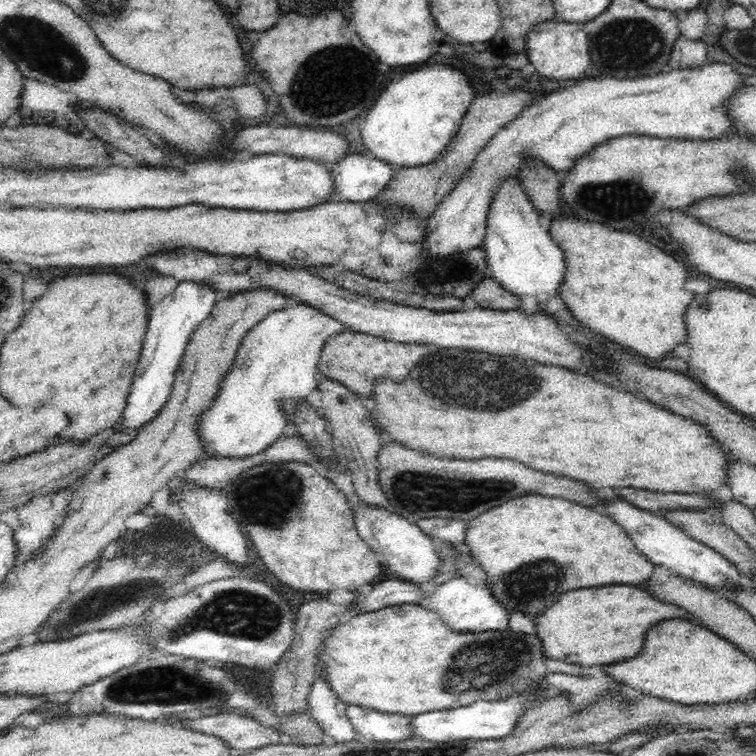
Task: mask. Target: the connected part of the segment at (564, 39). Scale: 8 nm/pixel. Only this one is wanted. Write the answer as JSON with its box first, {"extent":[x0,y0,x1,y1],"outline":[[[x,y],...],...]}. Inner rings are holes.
{"extent":[524,20,590,80],"outline":[[[549,20],[534,25],[526,41],[524,52],[527,53],[529,62],[534,65],[535,72],[556,80],[572,80],[580,78],[590,64],[588,52],[589,38],[583,29],[582,22],[560,22]]]}

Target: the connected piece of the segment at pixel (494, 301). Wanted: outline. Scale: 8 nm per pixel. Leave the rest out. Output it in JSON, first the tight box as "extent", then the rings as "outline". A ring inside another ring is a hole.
{"extent":[471,274,521,310],"outline":[[[489,274],[483,276],[478,284],[471,290],[472,298],[478,306],[494,307],[497,310],[510,310],[521,306],[521,297],[513,291],[506,290],[497,279],[490,278]]]}

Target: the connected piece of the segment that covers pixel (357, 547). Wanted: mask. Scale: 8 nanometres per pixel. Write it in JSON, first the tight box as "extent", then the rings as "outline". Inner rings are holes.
{"extent":[226,462,385,593],"outline":[[[300,462],[262,463],[242,471],[242,474],[234,481],[234,486],[232,486],[230,494],[226,495],[230,510],[232,510],[234,516],[242,522],[244,532],[248,534],[248,538],[250,538],[252,544],[254,544],[254,552],[257,552],[257,556],[264,562],[266,568],[268,568],[284,586],[290,586],[290,588],[296,588],[296,590],[308,590],[309,592],[327,593],[332,592],[332,590],[344,589],[354,593],[358,586],[368,583],[374,584],[385,576],[384,565],[378,563],[376,560],[376,552],[374,552],[374,550],[368,546],[368,543],[358,534],[358,529],[354,524],[354,511],[350,509],[350,505],[346,504],[346,500],[343,500],[343,496],[338,492],[338,489],[334,488],[334,485],[326,480],[314,466]]]}

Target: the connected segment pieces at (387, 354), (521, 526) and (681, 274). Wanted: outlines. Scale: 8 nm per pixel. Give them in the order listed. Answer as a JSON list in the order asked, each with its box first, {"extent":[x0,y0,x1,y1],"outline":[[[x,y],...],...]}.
[{"extent":[317,330,431,399],"outline":[[[345,330],[340,334],[331,335],[323,343],[317,370],[319,376],[342,383],[363,399],[366,394],[370,394],[371,384],[376,378],[396,381],[408,378],[410,371],[426,354],[431,354],[426,343],[390,342],[389,339],[378,338],[374,334]]]},{"extent":[414,494,654,616],"outline":[[[526,494],[487,509],[468,522],[450,518],[420,518],[414,522],[426,536],[440,538],[454,547],[467,544],[470,556],[485,571],[489,591],[508,612],[524,612],[528,616],[538,614],[542,606],[550,606],[558,594],[566,590],[578,590],[604,584],[636,585],[646,583],[654,565],[636,548],[629,534],[609,515],[594,508],[580,506],[563,498],[550,498],[540,494]]]},{"extent":[549,218,694,365],"outline":[[[576,218],[552,220],[552,230],[549,232],[552,232],[553,241],[563,250],[566,260],[563,282],[558,286],[559,296],[576,320],[586,328],[601,334],[602,338],[610,342],[620,344],[626,350],[640,354],[643,361],[652,365],[658,364],[662,362],[662,358],[671,354],[678,344],[687,342],[684,312],[688,310],[694,294],[684,286],[688,280],[686,268],[644,238],[632,232],[612,230],[602,224],[604,223],[594,222],[592,219],[590,222]]]}]

